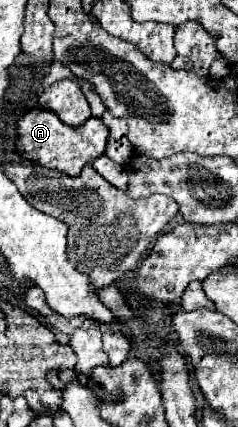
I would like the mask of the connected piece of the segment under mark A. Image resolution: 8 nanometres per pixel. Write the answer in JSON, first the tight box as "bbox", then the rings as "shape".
{"bbox":[17,107,109,177],"shape":[[[39,107],[27,111],[17,121],[17,133],[19,133],[17,151],[21,157],[31,159],[43,167],[61,171],[69,177],[77,177],[87,163],[93,163],[97,157],[105,155],[105,147],[109,141],[109,127],[97,117],[89,117],[79,127],[69,127],[69,125],[61,123],[59,117],[55,117],[53,113],[47,113],[45,109],[39,109]]]}

